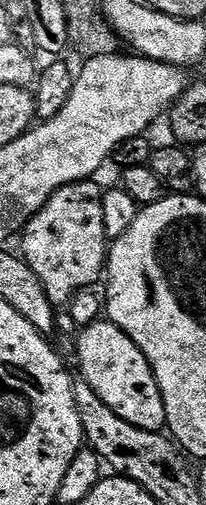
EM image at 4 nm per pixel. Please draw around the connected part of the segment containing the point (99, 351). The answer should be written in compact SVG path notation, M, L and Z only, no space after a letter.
M101 319L92 325L85 325L79 330L80 338L76 341L76 357L80 360L79 376L126 423L134 423L134 427L146 431L160 431L166 425L166 407L162 403L162 395L158 383L154 379L154 371L138 351L134 339L126 335L113 321Z

